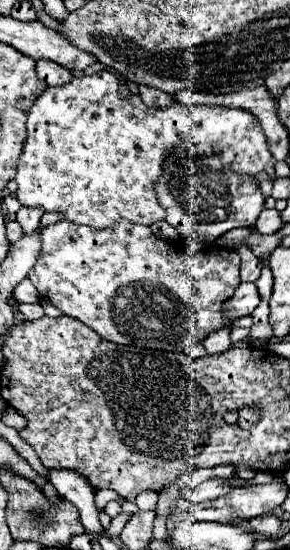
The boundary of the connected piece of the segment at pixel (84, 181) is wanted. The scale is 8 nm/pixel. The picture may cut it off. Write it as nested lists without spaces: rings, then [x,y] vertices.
[[[98,71],[94,75],[76,77],[64,87],[48,87],[32,105],[28,113],[28,139],[18,163],[16,197],[26,207],[42,207],[44,211],[60,211],[66,219],[80,225],[94,225],[102,229],[114,225],[118,219],[128,219],[138,225],[152,225],[162,221],[166,211],[158,205],[154,191],[154,181],[162,173],[162,163],[166,153],[170,153],[184,139],[194,139],[198,151],[214,151],[222,155],[228,169],[236,173],[256,175],[266,165],[274,165],[274,157],[266,149],[266,137],[242,109],[186,109],[182,105],[172,105],[168,109],[150,109],[142,105],[138,95],[120,99],[118,77],[110,71]]]

